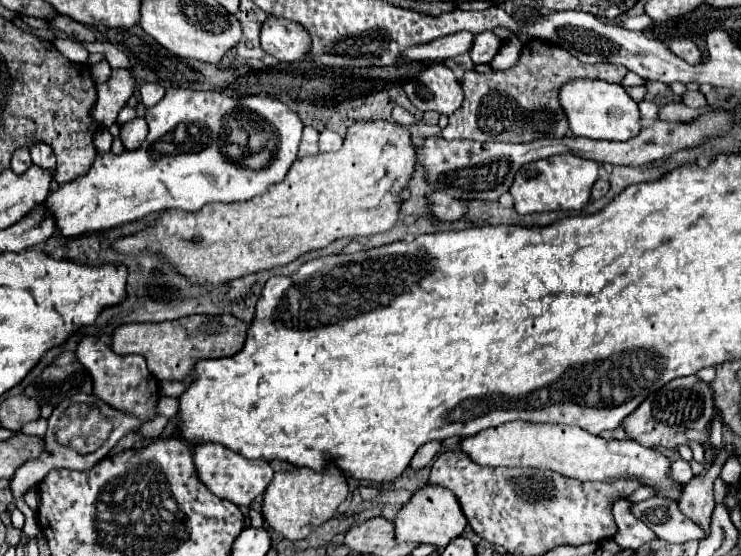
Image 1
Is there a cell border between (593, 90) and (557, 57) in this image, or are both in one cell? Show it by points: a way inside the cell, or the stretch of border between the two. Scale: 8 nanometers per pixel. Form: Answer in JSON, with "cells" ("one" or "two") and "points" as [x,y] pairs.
{"cells":"two","points":[[569,132],[569,123],[558,99],[558,91],[564,83],[574,79],[595,79],[620,84]]}

